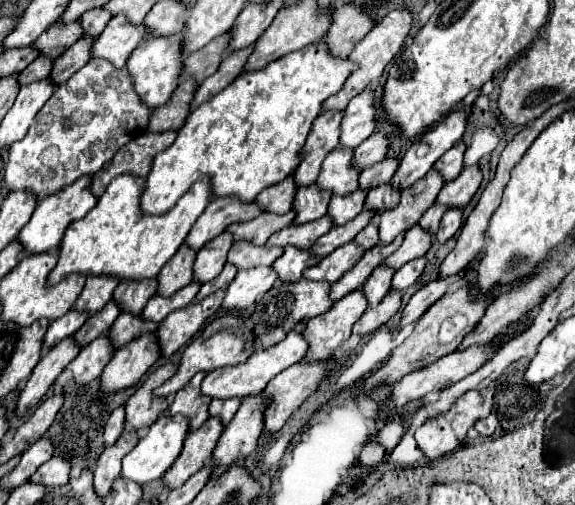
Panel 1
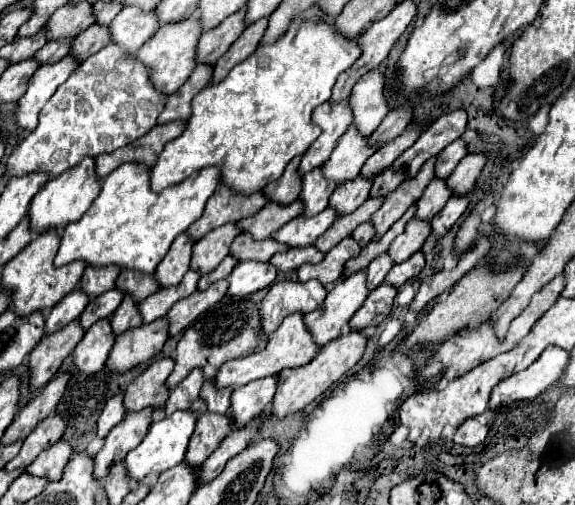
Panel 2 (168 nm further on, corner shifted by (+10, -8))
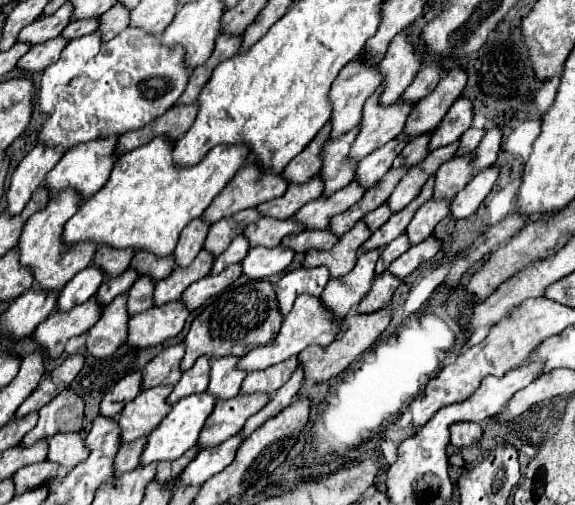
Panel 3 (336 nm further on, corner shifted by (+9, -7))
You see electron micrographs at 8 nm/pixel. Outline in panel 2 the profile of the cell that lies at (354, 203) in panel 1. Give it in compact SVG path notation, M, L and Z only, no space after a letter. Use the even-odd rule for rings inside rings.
M361 175L357 179L349 179L347 183L341 183L335 189L329 205L333 209L337 209L339 215L353 213L369 197L371 185L373 185L373 179L367 179L367 177L361 177Z

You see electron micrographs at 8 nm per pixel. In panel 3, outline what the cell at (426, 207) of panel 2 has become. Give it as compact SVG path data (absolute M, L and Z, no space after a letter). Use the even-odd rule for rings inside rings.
M472 154L444 162L444 166L436 172L436 184L434 184L432 198L440 198L440 200L450 202L474 176L470 160L472 160Z

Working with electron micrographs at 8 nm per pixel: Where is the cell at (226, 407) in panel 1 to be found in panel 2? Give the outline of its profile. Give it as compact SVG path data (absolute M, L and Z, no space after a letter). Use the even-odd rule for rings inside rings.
M207 379L201 387L201 397L207 403L207 409L213 413L227 413L229 411L229 397L233 389L219 389L213 387L213 379Z

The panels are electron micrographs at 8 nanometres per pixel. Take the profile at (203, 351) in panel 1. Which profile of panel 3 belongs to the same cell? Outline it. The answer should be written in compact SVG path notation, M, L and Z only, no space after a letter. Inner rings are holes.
M238 278L234 284L228 286L222 294L218 294L192 322L186 334L186 354L182 358L180 370L186 372L192 368L196 358L208 354L214 358L222 356L244 356L248 350L256 346L268 344L280 330L282 316L278 314L276 292L270 280L250 282L248 278Z

